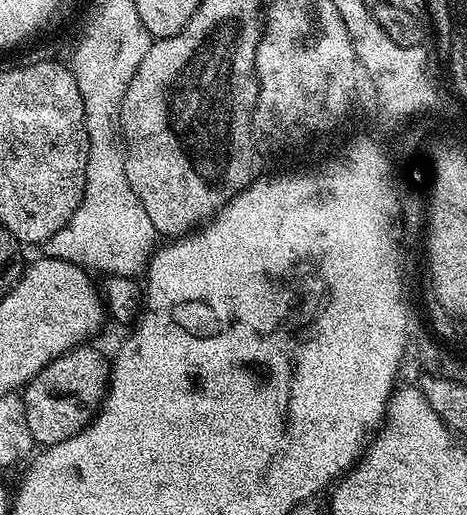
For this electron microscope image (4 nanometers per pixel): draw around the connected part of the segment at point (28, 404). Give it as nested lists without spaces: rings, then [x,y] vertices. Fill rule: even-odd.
[[[77,346],[71,352],[63,352],[58,359],[51,360],[23,389],[22,397],[25,402],[27,424],[37,445],[67,445],[74,438],[74,434],[78,434],[86,425],[92,423],[93,418],[100,411],[100,405],[108,395],[110,364],[103,351],[88,347],[92,346]]]

